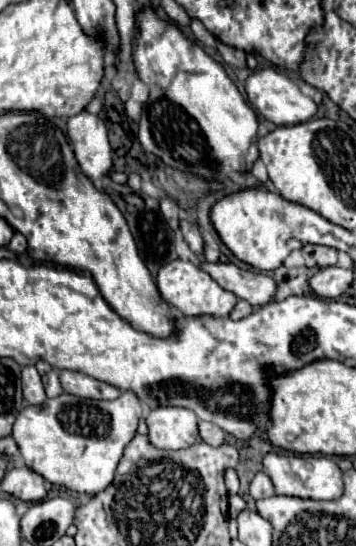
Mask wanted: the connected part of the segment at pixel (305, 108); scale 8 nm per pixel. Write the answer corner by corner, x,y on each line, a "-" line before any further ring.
270,67
268,69
258,69
252,75
248,75
246,81
244,81
244,89
246,89
246,95
248,95
250,103
252,103
252,107
264,119
268,119
268,121
272,121
276,125
296,125
296,123
304,123
304,121
312,119
316,115
316,111
318,111
316,103
310,97
302,95
300,89
288,77
280,75
278,71
270,69

